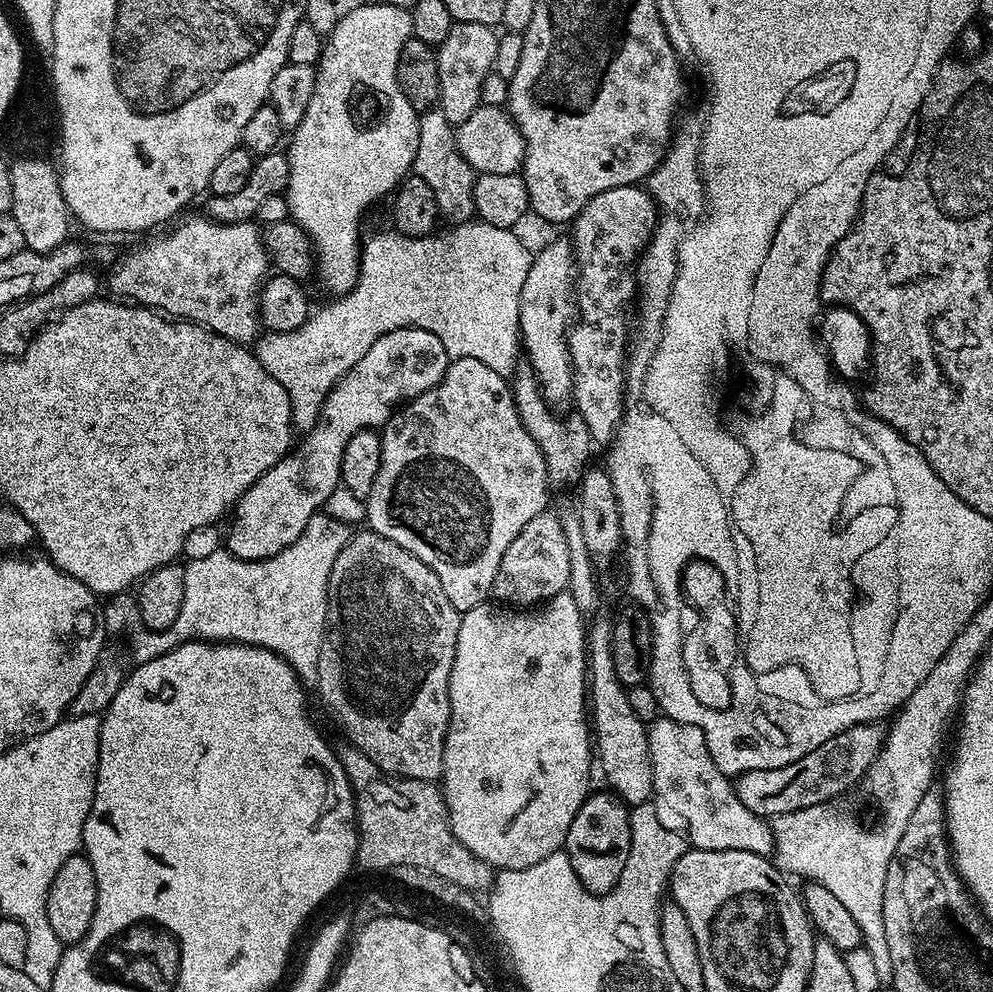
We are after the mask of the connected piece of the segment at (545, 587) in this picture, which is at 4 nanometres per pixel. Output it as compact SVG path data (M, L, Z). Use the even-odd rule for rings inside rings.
M545 510L538 514L538 518L530 518L530 522L522 526L522 534L518 534L518 538L514 538L510 546L506 546L506 554L502 554L502 562L494 578L492 596L504 606L536 606L552 600L559 592L565 591L569 582L570 546L566 546L566 533L562 530L559 515L555 511Z

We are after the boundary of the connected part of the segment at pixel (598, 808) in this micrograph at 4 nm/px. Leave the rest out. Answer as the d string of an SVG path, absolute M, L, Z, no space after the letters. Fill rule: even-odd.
M593 791L582 802L574 822L564 839L563 851L568 853L570 866L578 874L578 882L596 896L604 896L622 878L622 870L632 855L632 817L629 805L624 805L612 792Z

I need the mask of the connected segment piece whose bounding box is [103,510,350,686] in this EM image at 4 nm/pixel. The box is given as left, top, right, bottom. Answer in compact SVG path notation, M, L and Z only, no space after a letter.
M321 510L315 512L310 518L310 522L306 526L306 530L302 530L302 534L293 542L292 545L286 546L281 553L274 554L273 557L258 561L244 561L239 560L238 557L232 555L227 550L221 552L208 552L205 556L200 556L197 560L187 561L186 571L188 577L186 578L186 586L184 587L184 608L178 614L178 618L174 622L174 626L170 626L161 632L153 632L145 630L140 622L140 609L135 599L131 600L131 595L117 594L107 597L106 603L103 605L104 622L109 633L125 632L128 635L127 647L130 649L130 656L136 664L145 664L154 658L158 658L167 652L173 652L180 644L186 643L188 640L202 640L205 642L227 642L229 644L249 644L255 648L265 648L274 654L278 654L300 677L305 685L315 685L318 678L318 658L322 650L322 642L324 641L324 629L328 623L328 583L330 582L330 570L334 570L334 558L338 558L338 554L342 554L342 546L346 546L348 537L350 535L349 525L338 522L338 518L329 516L327 511Z

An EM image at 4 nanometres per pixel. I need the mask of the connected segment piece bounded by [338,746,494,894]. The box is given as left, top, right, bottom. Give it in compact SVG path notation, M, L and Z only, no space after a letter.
M351 746L341 747L338 755L356 798L356 826L360 834L356 864L359 867L384 872L398 866L418 866L438 874L438 878L446 878L446 882L465 892L484 894L491 889L494 869L458 842L448 825L448 803L435 783L389 778L374 766L369 756Z

